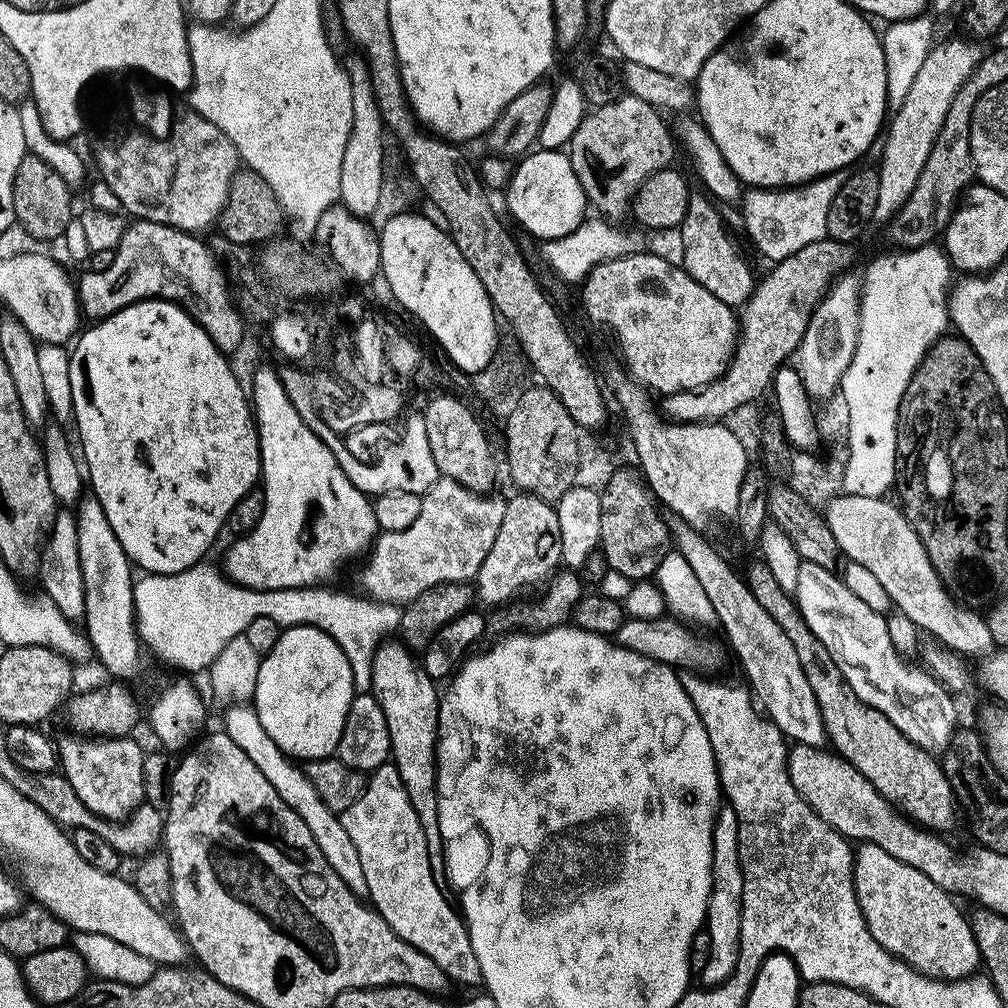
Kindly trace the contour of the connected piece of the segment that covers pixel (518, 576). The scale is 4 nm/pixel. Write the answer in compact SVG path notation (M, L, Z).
M514 494L504 504L500 529L474 577L474 596L489 606L504 606L527 588L540 584L561 563L560 541L554 535L556 510L549 501L529 494Z

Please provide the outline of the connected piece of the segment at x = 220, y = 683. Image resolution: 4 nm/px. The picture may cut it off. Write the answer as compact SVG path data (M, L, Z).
M201 562L178 574L141 575L132 585L132 611L140 644L170 667L200 672L213 663L208 680L220 700L251 697L256 685L261 657L243 642L228 644L235 636L243 637L254 618L266 618L281 629L316 628L324 632L340 648L351 675L364 681L371 675L372 655L387 637L384 635L400 627L400 608L394 604L351 600L340 592L326 592L322 586L262 592L259 588L242 588L217 572L208 562Z

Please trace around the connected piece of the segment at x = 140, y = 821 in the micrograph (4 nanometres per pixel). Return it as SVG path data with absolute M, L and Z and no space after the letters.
M56 776L52 779L54 789L48 784L42 784L41 779L34 778L30 784L30 790L27 791L27 797L43 810L52 820L60 826L73 829L88 829L97 832L101 838L118 852L121 857L136 856L138 858L151 853L152 846L161 841L163 837L163 813L156 810L149 802L142 802L129 816L124 817L119 822L109 822L102 820L98 816L93 816L92 812L86 810L82 802L78 801L78 796L74 794L73 788L67 779L63 776Z

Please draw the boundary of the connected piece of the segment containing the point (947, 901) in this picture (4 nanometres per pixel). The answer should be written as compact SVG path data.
M860 844L854 852L852 886L856 892L857 905L860 907L865 926L874 942L913 973L921 972L921 977L929 981L966 980L975 973L972 971L976 967L978 969L981 967L980 951L972 936L969 917L963 916L959 906L955 904L957 901L934 882L930 882L926 874L902 862L892 860L884 850L873 844Z

